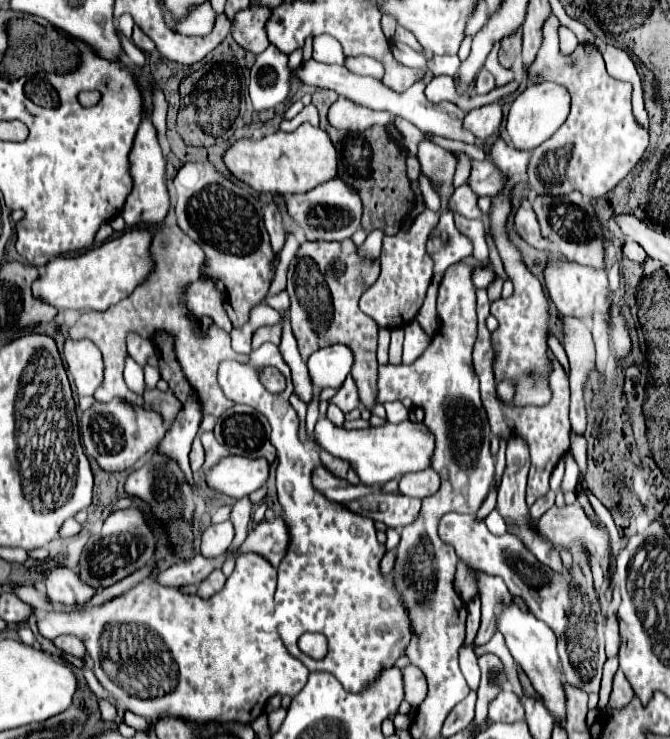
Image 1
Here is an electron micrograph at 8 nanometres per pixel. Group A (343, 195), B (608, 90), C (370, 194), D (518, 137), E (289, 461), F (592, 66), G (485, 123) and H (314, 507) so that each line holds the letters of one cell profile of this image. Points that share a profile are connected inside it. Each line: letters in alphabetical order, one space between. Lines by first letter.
A
B F
C
D
E H
G

